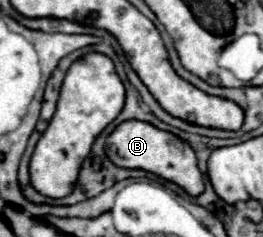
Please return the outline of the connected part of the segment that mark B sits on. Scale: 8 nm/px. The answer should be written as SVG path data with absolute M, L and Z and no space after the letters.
M124 121L124 123L120 123L106 141L106 155L110 157L110 161L116 167L144 169L148 173L154 173L162 179L168 179L168 181L180 185L192 197L196 197L204 191L202 173L196 165L196 155L194 155L192 147L186 141L182 141L180 137L176 137L168 131L162 131L162 129L158 129L146 121Z

